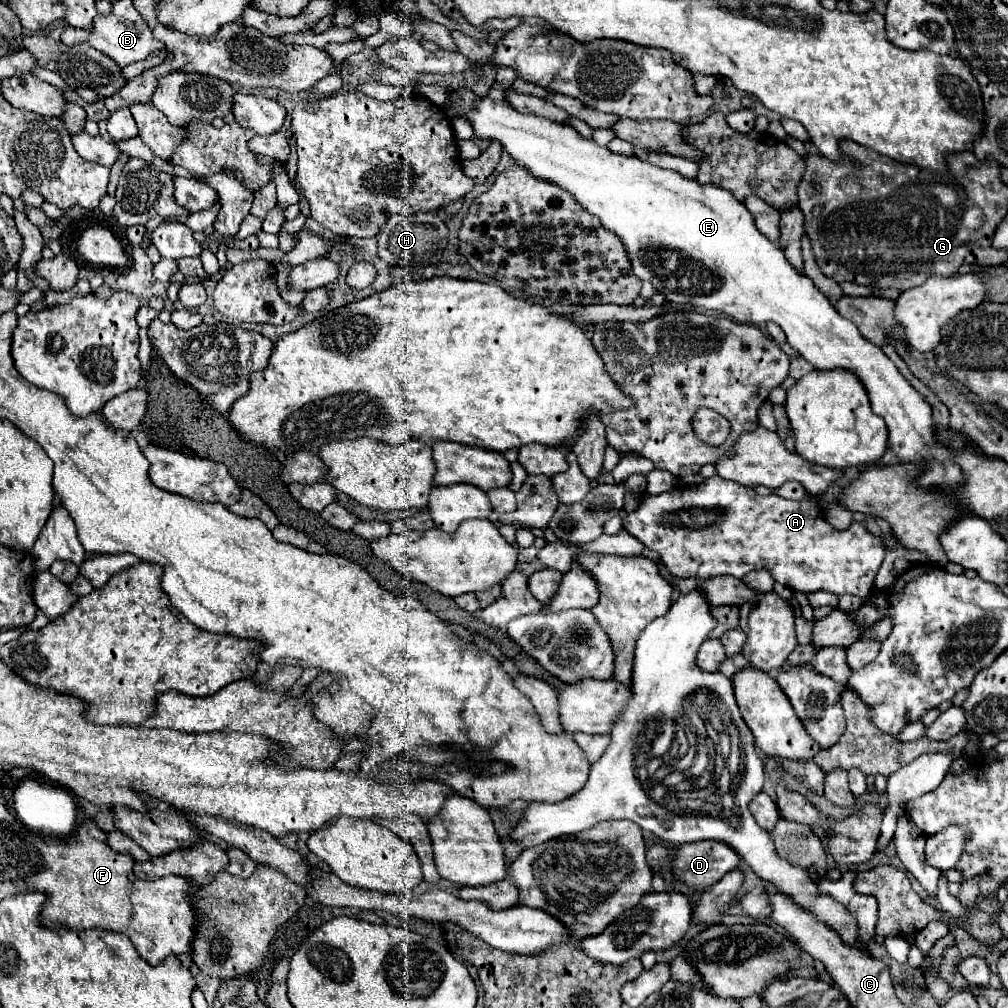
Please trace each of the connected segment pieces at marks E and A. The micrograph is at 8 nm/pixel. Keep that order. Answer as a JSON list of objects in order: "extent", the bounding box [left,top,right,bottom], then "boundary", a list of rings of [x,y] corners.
[{"extent":[464,98,962,488],"boundary":[[[478,98],[474,110],[464,114],[464,118],[470,120],[478,138],[498,140],[520,166],[528,168],[532,176],[558,184],[560,188],[568,190],[590,214],[596,214],[602,226],[620,236],[620,240],[624,242],[634,274],[646,282],[652,282],[656,290],[666,296],[668,302],[678,306],[688,304],[698,310],[722,312],[738,322],[748,324],[776,322],[784,330],[786,342],[794,350],[798,350],[814,368],[846,368],[860,378],[870,396],[872,410],[880,418],[884,418],[888,426],[888,442],[900,462],[926,462],[926,470],[920,476],[924,488],[952,488],[954,484],[962,484],[962,472],[958,464],[952,462],[950,450],[934,440],[932,410],[924,396],[910,386],[910,382],[900,374],[900,370],[882,352],[880,346],[862,338],[858,328],[836,312],[836,308],[814,286],[814,282],[806,274],[798,272],[786,260],[784,252],[758,232],[754,218],[750,216],[746,206],[738,202],[730,192],[710,184],[700,186],[696,180],[684,178],[674,170],[664,170],[640,158],[610,152],[608,148],[598,146],[594,140],[584,140],[572,126],[564,126],[534,114],[520,114],[510,104],[494,102],[490,98]]]},{"extent":[622,476,883,600],"boundary":[[[712,476],[712,478],[704,480],[702,484],[698,484],[698,486],[694,486],[694,488],[674,488],[674,490],[664,492],[664,494],[658,494],[658,496],[642,498],[640,506],[638,506],[632,514],[628,514],[628,516],[622,520],[622,526],[624,526],[632,536],[636,536],[642,544],[646,544],[646,548],[658,552],[660,558],[662,558],[662,562],[666,564],[666,568],[670,570],[672,576],[676,576],[676,578],[696,578],[696,580],[700,580],[700,582],[702,582],[702,580],[708,580],[708,578],[714,578],[714,576],[720,576],[720,574],[730,574],[730,576],[742,578],[742,576],[746,576],[746,574],[752,572],[752,570],[768,568],[776,582],[786,584],[788,588],[798,590],[798,592],[804,592],[804,594],[816,592],[816,590],[824,590],[824,592],[832,592],[832,594],[838,594],[838,596],[842,596],[842,594],[854,594],[854,596],[866,600],[868,592],[874,588],[876,572],[878,572],[883,562],[878,561],[878,558],[883,556],[883,553],[879,552],[879,550],[881,551],[881,547],[878,547],[882,546],[882,542],[878,536],[874,536],[874,534],[870,534],[870,532],[866,530],[864,522],[852,522],[850,528],[846,528],[846,530],[836,530],[836,528],[832,528],[832,526],[826,522],[826,518],[822,516],[822,512],[820,512],[820,502],[816,500],[816,496],[806,494],[800,502],[786,500],[786,498],[778,496],[776,492],[770,492],[768,496],[758,496],[752,488],[746,488],[746,486],[742,486],[742,484],[736,484],[736,482],[732,482],[732,480],[722,480],[720,476]]]}]

